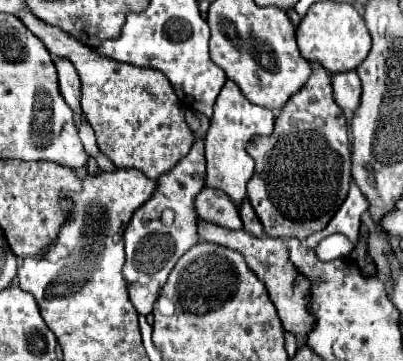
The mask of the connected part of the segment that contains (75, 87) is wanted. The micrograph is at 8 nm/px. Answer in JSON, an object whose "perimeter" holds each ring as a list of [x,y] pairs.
{"perimeter":[[[57,59],[55,61],[55,67],[57,67],[57,73],[59,73],[59,91],[65,99],[65,103],[73,109],[75,113],[75,119],[77,121],[83,121],[85,115],[79,107],[79,95],[81,95],[81,79],[75,71],[75,67],[71,65],[71,61],[67,59]]]}

